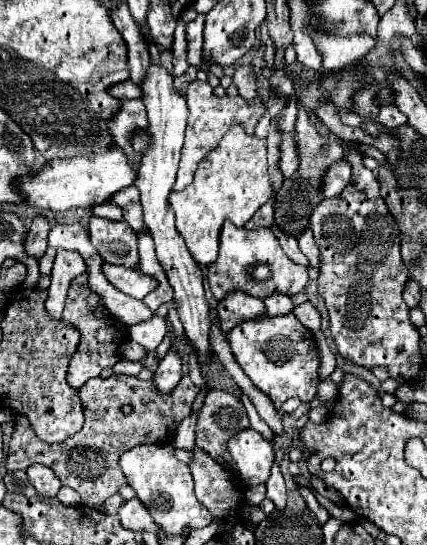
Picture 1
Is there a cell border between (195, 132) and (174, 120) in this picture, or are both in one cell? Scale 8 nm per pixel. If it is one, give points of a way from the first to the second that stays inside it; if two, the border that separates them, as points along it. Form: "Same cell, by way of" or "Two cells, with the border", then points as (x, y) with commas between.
Two cells, with the border (173, 192), (173, 186), (176, 182), (176, 175), (179, 169), (179, 162), (181, 159), (181, 150), (185, 139), (187, 120), (189, 119), (188, 97)

